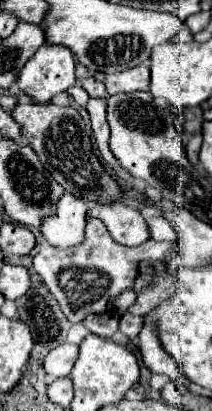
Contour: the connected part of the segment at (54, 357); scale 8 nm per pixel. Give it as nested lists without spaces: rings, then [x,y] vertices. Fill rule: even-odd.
[[[58,345],[56,349],[52,349],[46,359],[44,359],[44,371],[52,377],[52,379],[60,379],[60,377],[68,377],[74,361],[78,355],[78,345]]]

